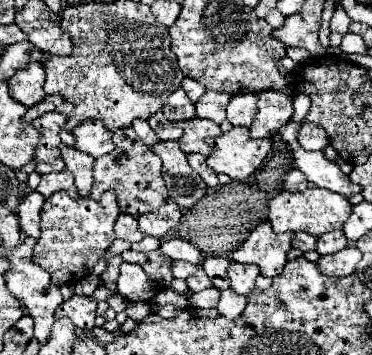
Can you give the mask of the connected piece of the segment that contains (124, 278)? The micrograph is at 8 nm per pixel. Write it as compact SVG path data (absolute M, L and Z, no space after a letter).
M121 263L121 273L117 279L117 293L135 303L135 301L151 301L159 291L159 285L145 275L145 271L135 263Z

